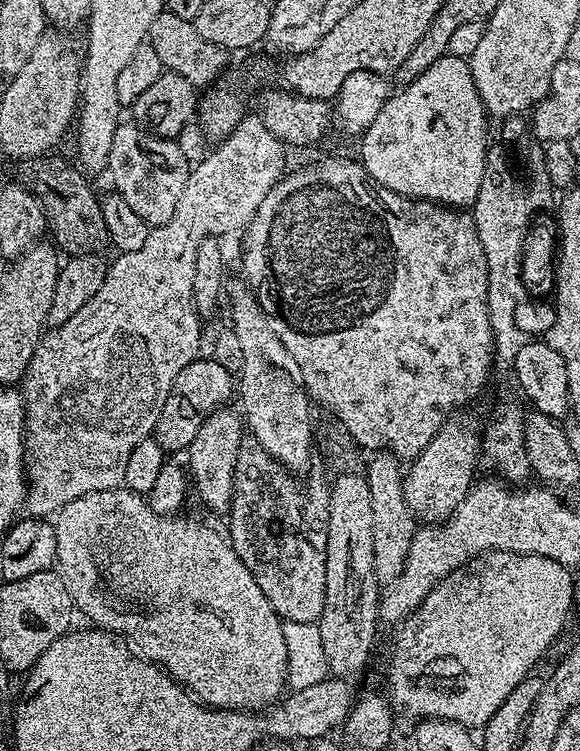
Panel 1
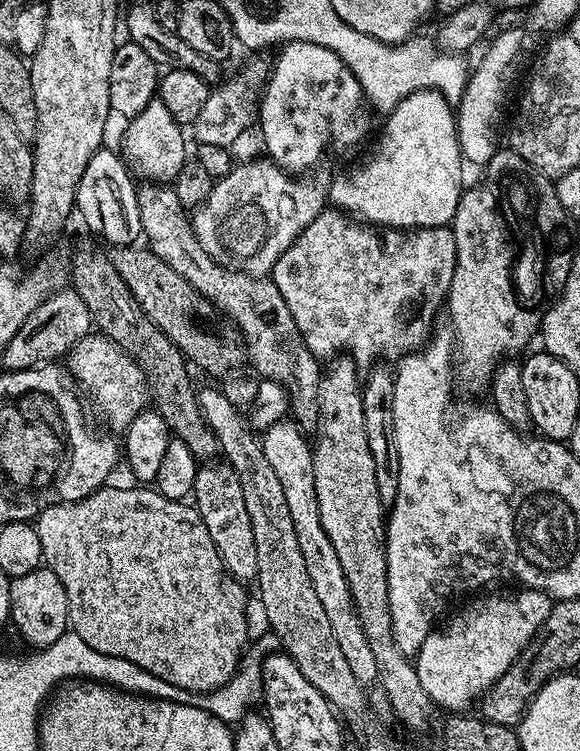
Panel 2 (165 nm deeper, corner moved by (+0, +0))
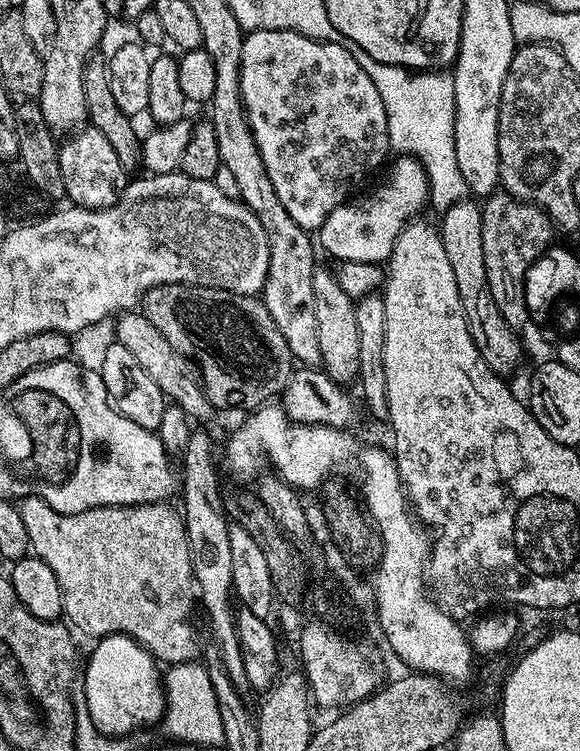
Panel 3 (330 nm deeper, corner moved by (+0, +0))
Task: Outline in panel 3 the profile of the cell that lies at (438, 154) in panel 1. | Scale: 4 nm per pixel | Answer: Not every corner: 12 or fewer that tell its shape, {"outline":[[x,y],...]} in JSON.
{"outline":[[401,155],[373,196],[318,229],[336,262],[383,265],[429,203],[424,165]]}

